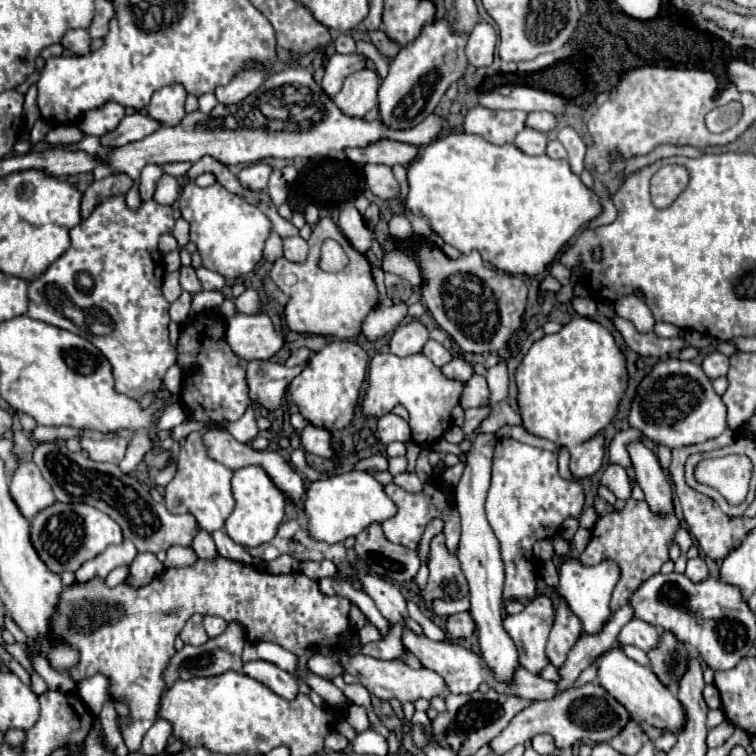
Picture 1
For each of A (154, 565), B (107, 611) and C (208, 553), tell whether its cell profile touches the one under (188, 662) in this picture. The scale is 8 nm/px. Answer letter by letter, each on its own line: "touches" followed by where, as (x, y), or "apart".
A: apart
B: touches (164, 670)
C: apart

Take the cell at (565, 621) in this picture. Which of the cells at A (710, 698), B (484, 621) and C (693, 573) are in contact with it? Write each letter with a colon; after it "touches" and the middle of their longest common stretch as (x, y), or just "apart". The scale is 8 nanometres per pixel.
A: apart
B: apart
C: apart

